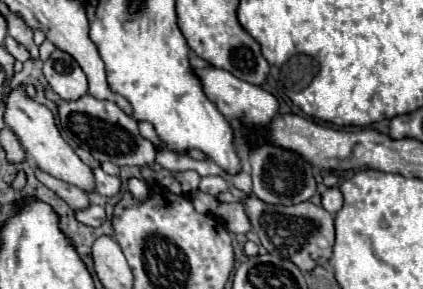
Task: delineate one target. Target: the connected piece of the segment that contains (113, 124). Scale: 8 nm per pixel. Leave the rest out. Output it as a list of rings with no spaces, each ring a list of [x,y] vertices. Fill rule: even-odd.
[[[50,88],[46,90],[46,96],[58,104],[60,122],[64,128],[64,138],[72,146],[80,146],[88,150],[96,160],[110,160],[118,166],[148,166],[154,162],[156,148],[140,136],[138,124],[134,118],[126,116],[114,102],[98,100],[90,94],[86,94],[82,100],[66,104],[64,100],[58,100]]]

